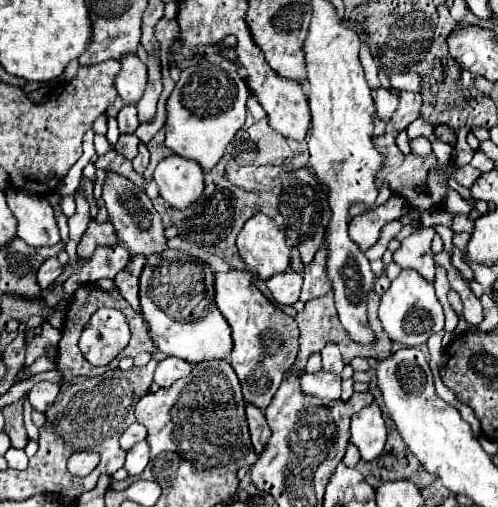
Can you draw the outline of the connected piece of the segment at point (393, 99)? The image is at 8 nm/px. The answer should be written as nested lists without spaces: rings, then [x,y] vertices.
[[[382,86],[372,90],[372,98],[376,102],[376,112],[380,114],[380,118],[382,116],[390,118],[392,116],[392,110],[398,106],[398,96],[392,94],[388,88],[382,88]]]

